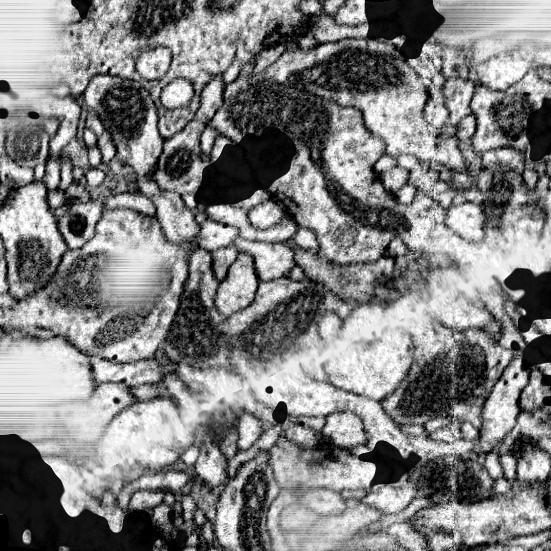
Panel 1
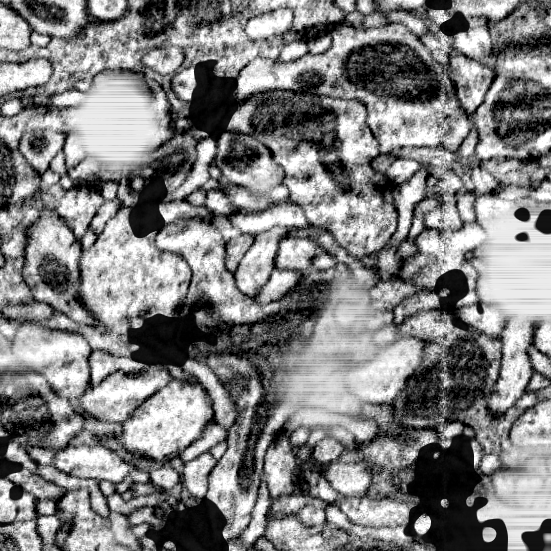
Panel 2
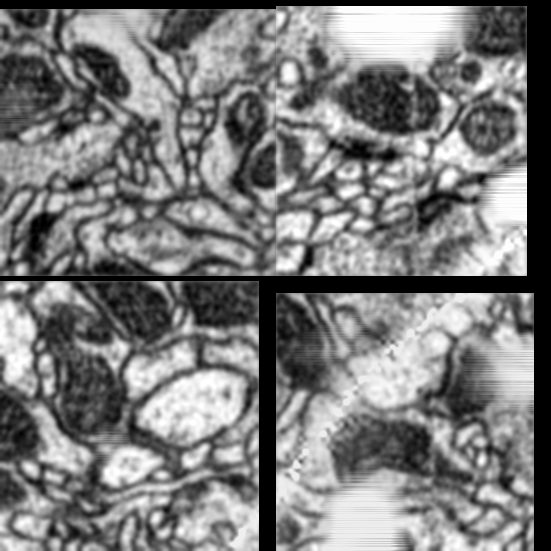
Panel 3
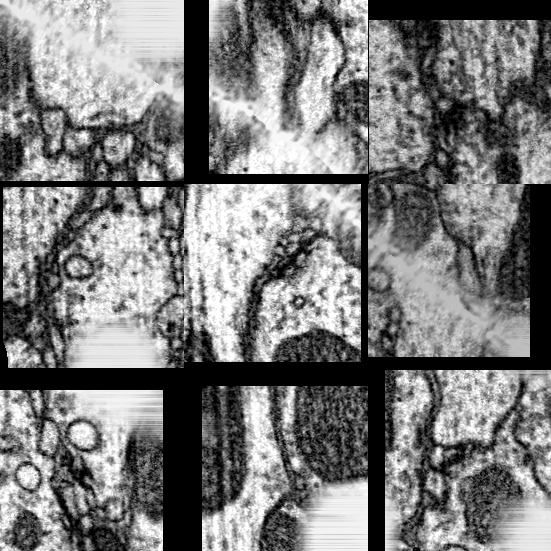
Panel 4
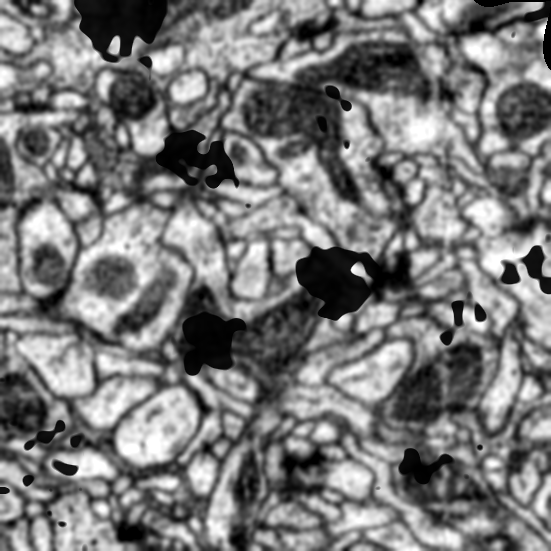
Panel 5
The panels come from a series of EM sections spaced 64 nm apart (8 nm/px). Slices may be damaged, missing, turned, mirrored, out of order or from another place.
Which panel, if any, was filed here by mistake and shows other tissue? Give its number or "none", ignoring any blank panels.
4

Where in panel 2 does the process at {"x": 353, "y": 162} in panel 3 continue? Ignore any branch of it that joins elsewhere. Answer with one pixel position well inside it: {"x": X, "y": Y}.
{"x": 400, "y": 172}

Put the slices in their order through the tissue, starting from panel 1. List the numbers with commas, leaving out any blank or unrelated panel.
1, 5, 2, 3

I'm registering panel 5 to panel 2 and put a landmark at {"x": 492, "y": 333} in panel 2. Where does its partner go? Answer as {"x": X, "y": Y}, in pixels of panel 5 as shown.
{"x": 492, "y": 333}

